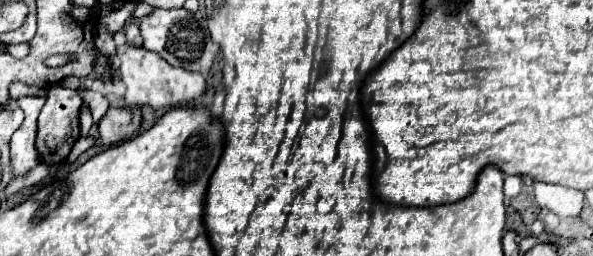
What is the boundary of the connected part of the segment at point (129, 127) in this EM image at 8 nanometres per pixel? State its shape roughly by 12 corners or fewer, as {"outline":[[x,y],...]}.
{"outline":[[139,106],[109,108],[99,138],[113,146],[139,134]]}

